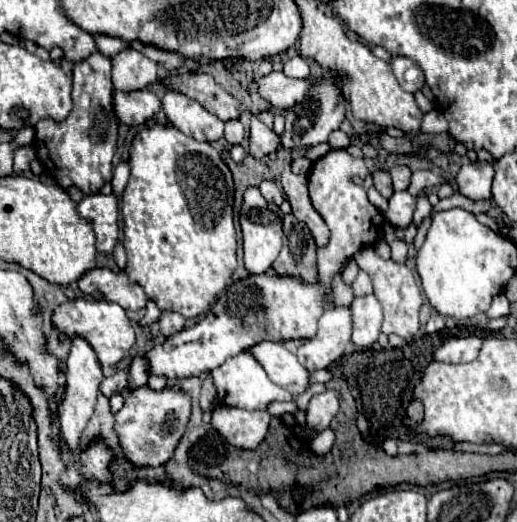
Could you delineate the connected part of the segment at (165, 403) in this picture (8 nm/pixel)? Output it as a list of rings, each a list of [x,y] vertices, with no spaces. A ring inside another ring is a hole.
[[[149,387],[133,389],[125,405],[115,413],[115,433],[127,461],[135,467],[159,467],[173,457],[179,439],[185,433],[191,415],[191,399],[181,389],[151,391]]]

